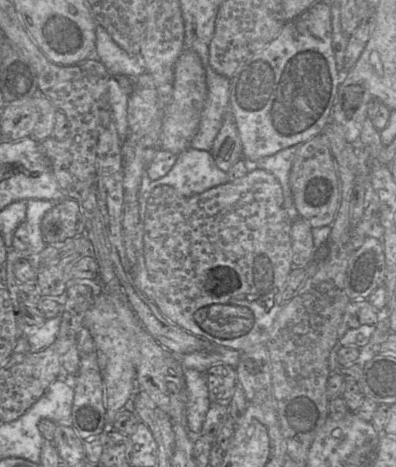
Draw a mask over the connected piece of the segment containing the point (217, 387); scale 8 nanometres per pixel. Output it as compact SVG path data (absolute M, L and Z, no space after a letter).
M229 365L213 366L206 373L209 400L212 404L228 404L237 385L236 370Z

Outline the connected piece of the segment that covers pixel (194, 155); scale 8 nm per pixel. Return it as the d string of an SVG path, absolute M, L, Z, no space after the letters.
M187 148L177 157L171 170L158 180L146 180L140 187L139 220L145 222L146 203L152 191L160 185L174 188L183 197L192 197L204 191L227 183L227 172L215 163L210 151Z

